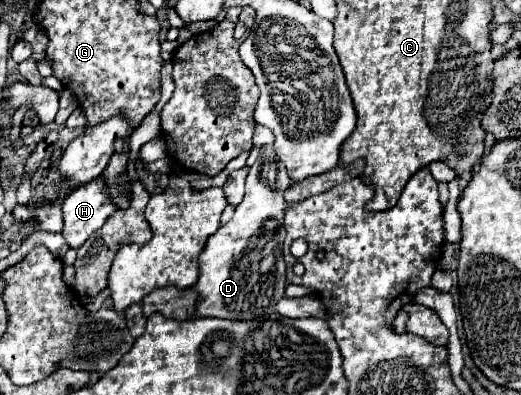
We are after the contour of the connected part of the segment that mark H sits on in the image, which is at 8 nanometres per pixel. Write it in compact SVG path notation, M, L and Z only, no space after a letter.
M96 178L82 188L76 188L62 204L64 228L62 236L70 248L80 248L92 232L104 226L116 210L110 202L102 178Z

